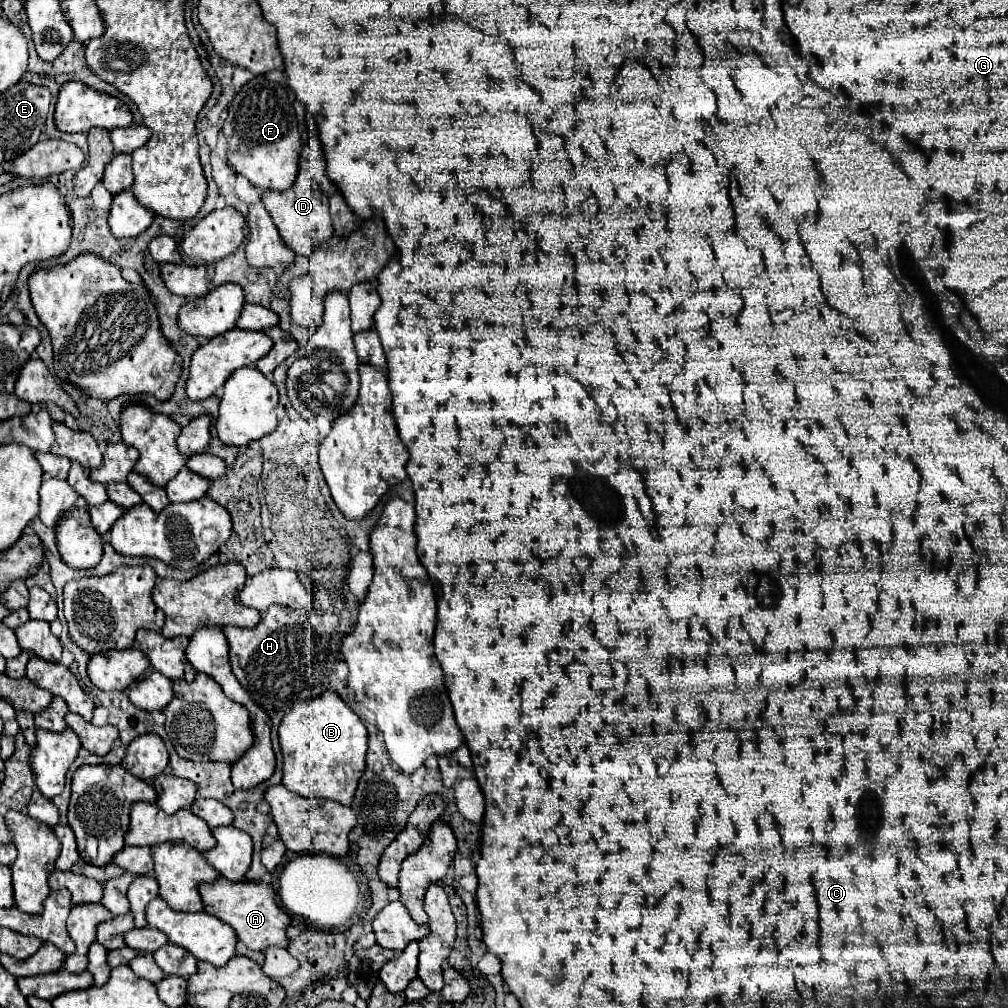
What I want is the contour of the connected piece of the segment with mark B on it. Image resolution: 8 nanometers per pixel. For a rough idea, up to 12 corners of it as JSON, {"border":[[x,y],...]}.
{"border":[[331,690],[279,726],[283,786],[351,804],[367,728]]}

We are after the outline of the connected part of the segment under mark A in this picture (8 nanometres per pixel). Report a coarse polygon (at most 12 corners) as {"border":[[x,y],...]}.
{"border":[[201,884],[205,912],[247,948],[289,946],[269,884]]}

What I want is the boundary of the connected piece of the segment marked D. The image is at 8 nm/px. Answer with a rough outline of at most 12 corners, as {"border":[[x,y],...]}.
{"border":[[323,152],[289,190],[263,192],[285,246],[311,256],[333,236]]}

